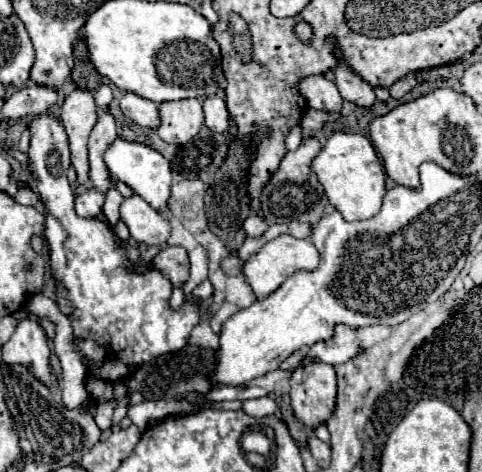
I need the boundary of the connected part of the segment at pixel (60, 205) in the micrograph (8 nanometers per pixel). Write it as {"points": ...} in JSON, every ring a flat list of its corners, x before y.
{"points":[[44,113,44,115,34,117,34,119,28,123,28,127,30,127,30,133,32,133,32,135,30,135,30,151,28,151,28,157,30,157,28,169,32,171,32,177,36,177,36,187,38,187,40,199,42,199,42,203,44,203,44,207,46,207,46,213,44,213,44,215,46,215,44,235,46,235,46,239,48,239,50,251,52,251,52,253,50,253,52,275,54,275,54,279,58,279,58,281,64,283,64,287,68,289,68,299,70,299,70,303,72,303,74,309,76,309,76,311,74,311,76,319,72,319,74,339,76,339,80,351,92,359,92,363,88,365,88,373,90,373,90,375,96,375,96,377,100,377,100,379,106,379,106,381,120,381,120,379,124,379,130,371,134,371,136,367,140,367,142,363,148,363,150,359,154,359,154,357,158,357,158,355,166,355,166,353,172,353,172,351,180,351,180,349,186,345,186,341,188,341,188,337,190,337,190,331,200,323,200,307,198,307,196,303,184,303,178,311,172,311,170,305,168,305,168,299,170,299,170,293,172,293,172,285,168,283,168,279,164,279,164,275,162,275,160,271,152,271,152,269,150,269,150,271,144,271,144,273,132,273,132,271,128,271,128,269,124,267,124,259,126,259,124,247,118,243,114,231,112,231,104,221,100,221,100,219,80,219,80,217,76,215,76,211,74,211,74,193,72,193,72,187,70,187,70,183,68,183,68,179,66,179,66,171,68,171,68,167,70,167,70,151,68,151,68,135,66,135,66,131,64,131,62,121,60,121,58,117,54,117,52,113]]}

